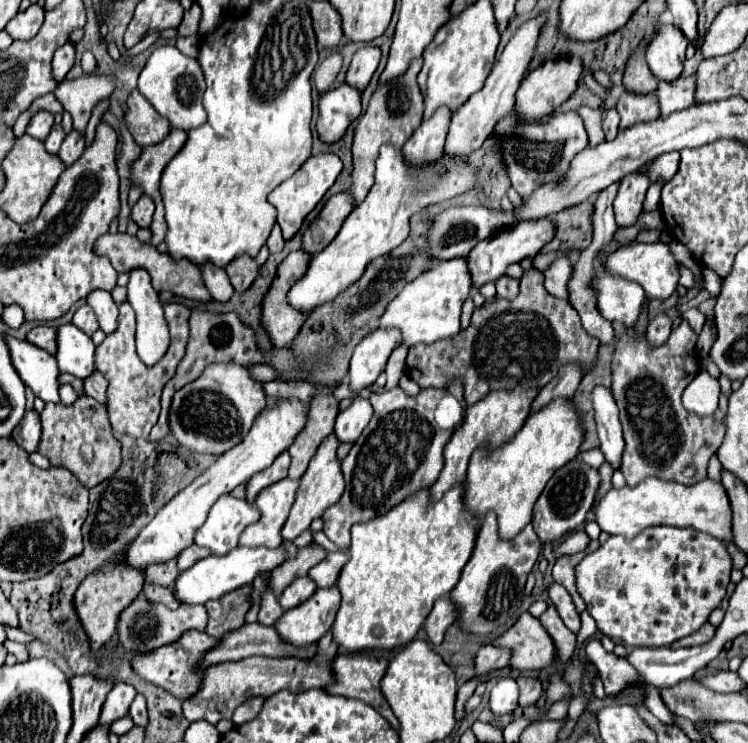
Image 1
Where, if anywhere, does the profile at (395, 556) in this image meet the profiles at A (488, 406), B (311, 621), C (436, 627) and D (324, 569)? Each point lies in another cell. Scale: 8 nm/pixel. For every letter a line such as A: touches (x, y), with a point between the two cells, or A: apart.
A: touches (442, 496)
B: touches (337, 607)
C: touches (432, 607)
D: touches (342, 568)

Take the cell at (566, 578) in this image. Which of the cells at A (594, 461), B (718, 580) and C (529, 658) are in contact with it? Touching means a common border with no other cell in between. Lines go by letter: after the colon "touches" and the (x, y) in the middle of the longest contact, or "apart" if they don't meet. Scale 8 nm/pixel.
A: apart
B: touches (576, 578)
C: apart

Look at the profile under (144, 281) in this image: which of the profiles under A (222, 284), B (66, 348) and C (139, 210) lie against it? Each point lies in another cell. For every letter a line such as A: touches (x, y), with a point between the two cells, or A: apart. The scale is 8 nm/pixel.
A: apart
B: apart
C: apart

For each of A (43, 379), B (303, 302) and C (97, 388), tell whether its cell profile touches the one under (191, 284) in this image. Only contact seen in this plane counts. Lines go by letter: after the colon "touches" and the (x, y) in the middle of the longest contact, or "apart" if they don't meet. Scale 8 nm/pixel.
A: apart
B: apart
C: apart

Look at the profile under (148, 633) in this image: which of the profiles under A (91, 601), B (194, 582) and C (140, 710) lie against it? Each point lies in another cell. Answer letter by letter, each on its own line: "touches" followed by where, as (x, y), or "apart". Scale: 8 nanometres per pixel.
A: touches (124, 610)
B: touches (192, 604)
C: apart

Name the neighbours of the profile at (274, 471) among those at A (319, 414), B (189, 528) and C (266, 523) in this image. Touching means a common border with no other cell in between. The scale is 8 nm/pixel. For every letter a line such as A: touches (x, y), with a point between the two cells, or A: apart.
A: touches (289, 462)
B: touches (268, 466)
C: touches (267, 487)

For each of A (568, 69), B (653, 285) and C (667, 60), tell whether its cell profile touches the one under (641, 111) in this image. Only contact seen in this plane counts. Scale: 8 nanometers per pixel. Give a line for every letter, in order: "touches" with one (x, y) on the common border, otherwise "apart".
A: apart
B: apart
C: apart

